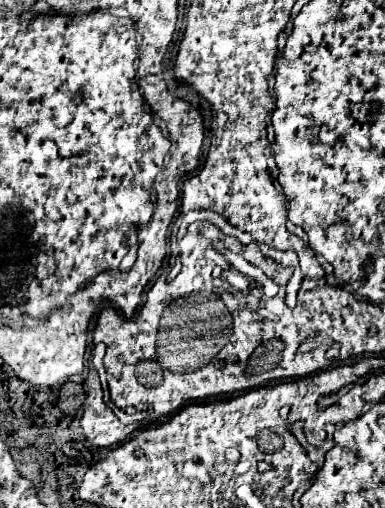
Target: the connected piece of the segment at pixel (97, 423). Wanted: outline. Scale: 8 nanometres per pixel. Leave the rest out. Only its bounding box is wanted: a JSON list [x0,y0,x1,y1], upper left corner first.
[81,394,135,446]

